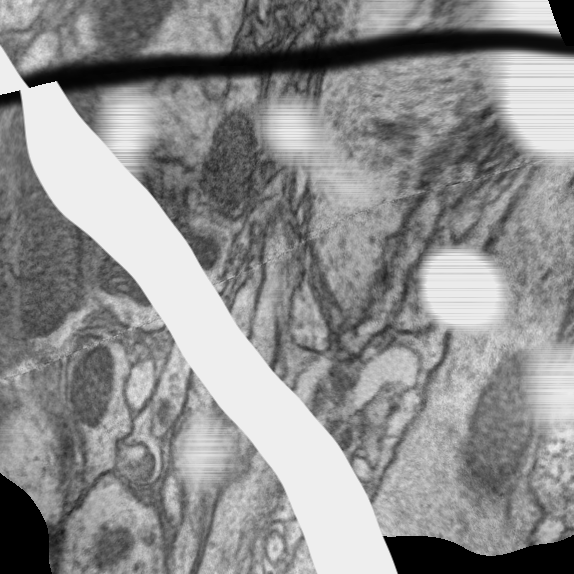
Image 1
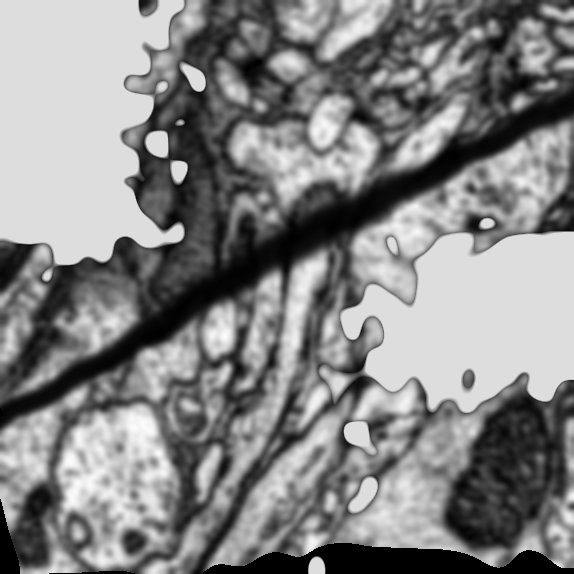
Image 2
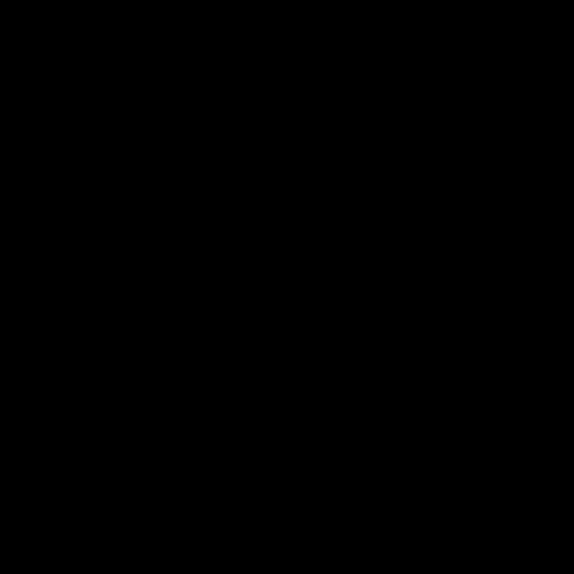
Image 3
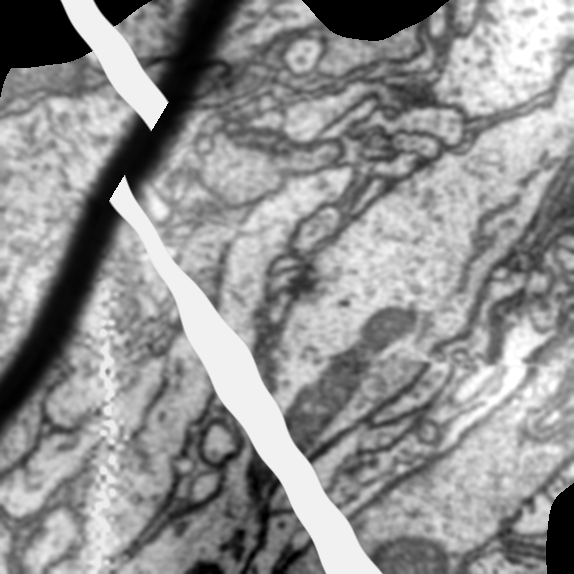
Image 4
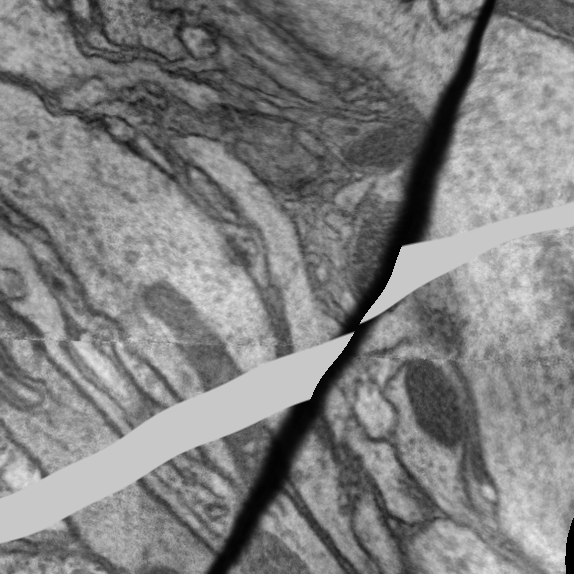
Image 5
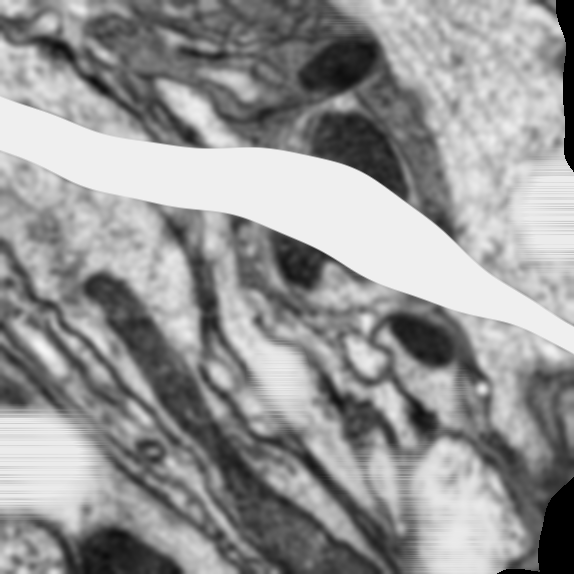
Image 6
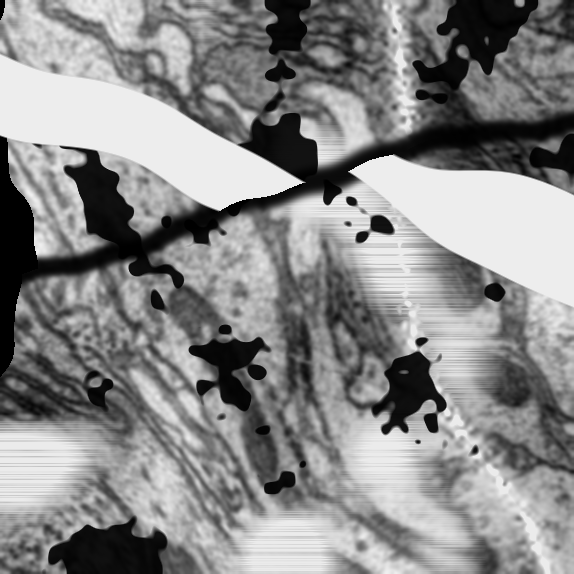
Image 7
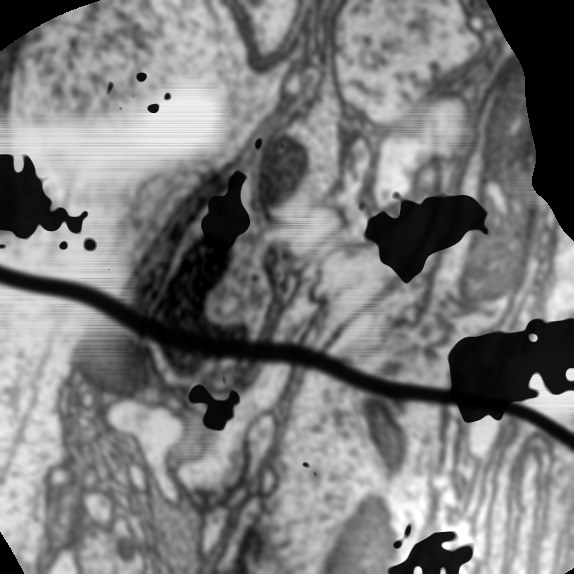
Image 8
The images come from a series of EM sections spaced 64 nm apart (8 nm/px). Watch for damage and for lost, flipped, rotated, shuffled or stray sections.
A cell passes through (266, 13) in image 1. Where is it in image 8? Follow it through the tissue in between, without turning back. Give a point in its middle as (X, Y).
(97, 506)

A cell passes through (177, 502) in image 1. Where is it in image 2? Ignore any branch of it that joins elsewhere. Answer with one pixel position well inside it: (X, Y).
(208, 469)

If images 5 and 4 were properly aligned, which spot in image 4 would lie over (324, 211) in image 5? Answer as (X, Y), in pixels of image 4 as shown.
(190, 235)

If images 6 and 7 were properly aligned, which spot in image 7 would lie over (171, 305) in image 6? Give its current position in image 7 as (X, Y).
(257, 330)

